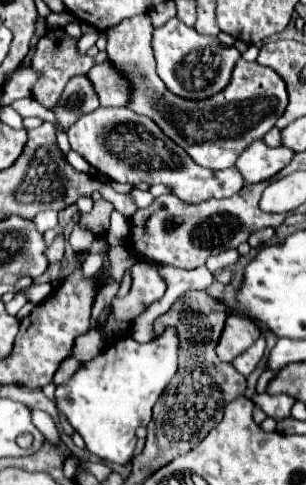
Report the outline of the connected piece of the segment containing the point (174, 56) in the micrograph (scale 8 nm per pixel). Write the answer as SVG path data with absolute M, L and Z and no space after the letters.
M171 18L165 24L163 34L165 36L153 36L151 46L157 60L157 74L173 94L189 100L205 100L225 90L231 80L233 66L241 58L233 46L221 44L217 36L205 36L199 32L195 36L195 30L177 18Z

